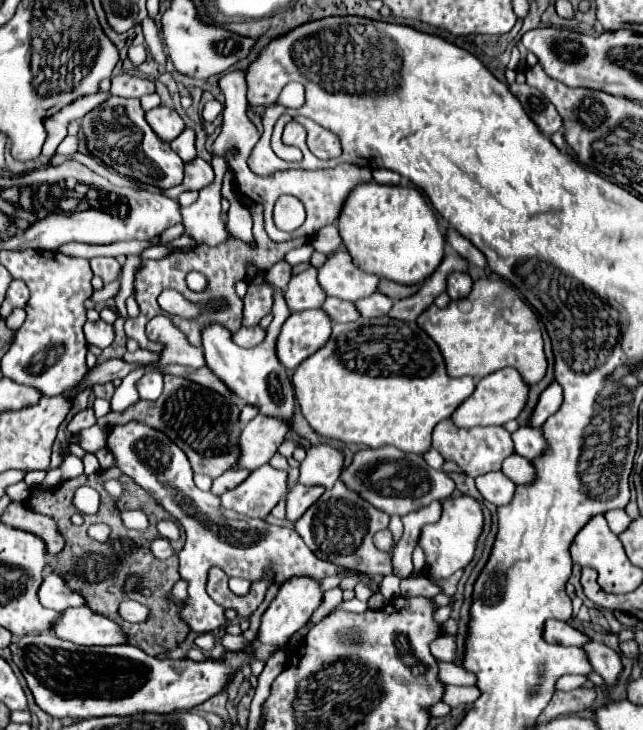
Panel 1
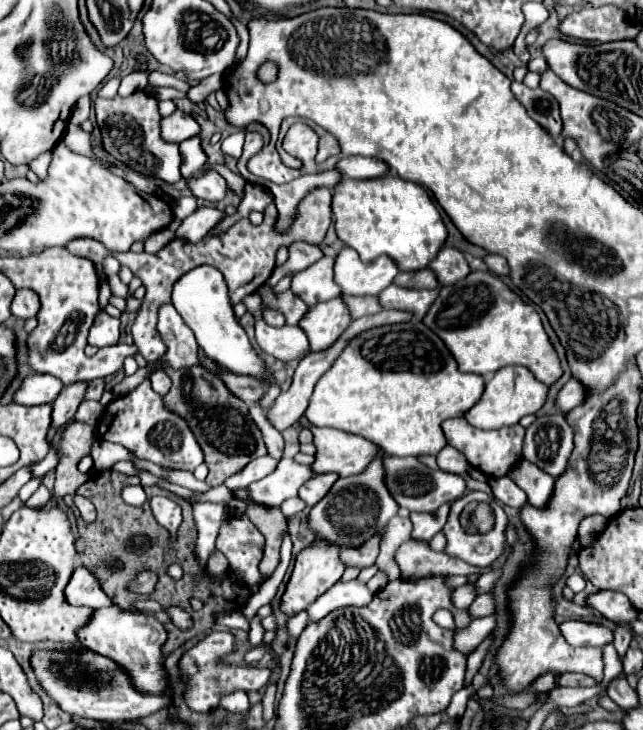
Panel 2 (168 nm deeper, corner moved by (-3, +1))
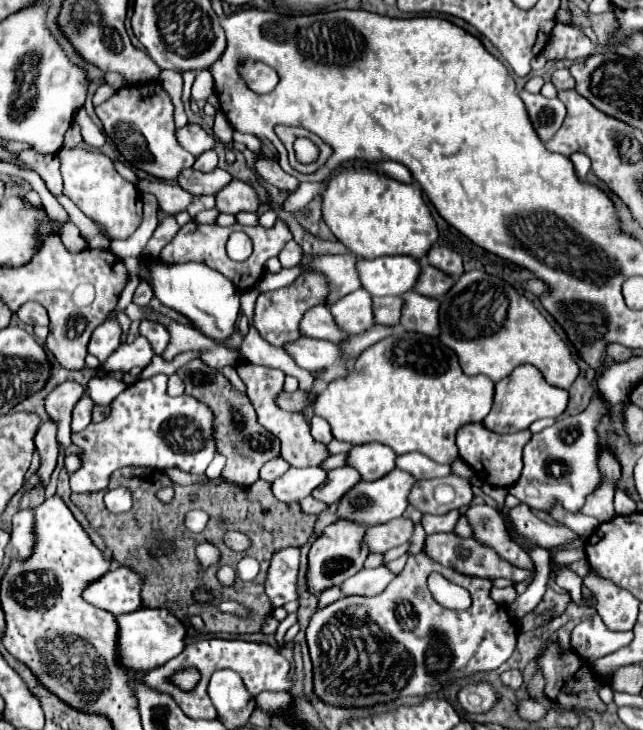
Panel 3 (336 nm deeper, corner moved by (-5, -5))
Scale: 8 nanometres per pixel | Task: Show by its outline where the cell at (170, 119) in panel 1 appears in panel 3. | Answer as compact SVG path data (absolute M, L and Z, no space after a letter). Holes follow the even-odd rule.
M188 124L188 126L184 126L182 130L176 132L176 136L178 136L180 144L182 144L188 152L192 152L194 156L200 156L202 152L212 150L214 144L216 144L214 136L208 134L206 130L202 130L198 124Z

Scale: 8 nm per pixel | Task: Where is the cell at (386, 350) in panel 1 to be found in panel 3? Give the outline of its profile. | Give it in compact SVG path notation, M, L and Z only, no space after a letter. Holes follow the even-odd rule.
M396 332L368 350L364 350L352 372L344 380L334 380L318 394L314 402L314 412L326 418L332 426L332 434L338 440L350 444L380 442L390 446L398 456L406 452L420 452L434 462L452 464L458 458L458 448L454 444L454 434L460 426L468 422L480 422L492 408L494 382L488 376L466 376L458 364L456 352L446 348L438 338L430 338L416 332Z

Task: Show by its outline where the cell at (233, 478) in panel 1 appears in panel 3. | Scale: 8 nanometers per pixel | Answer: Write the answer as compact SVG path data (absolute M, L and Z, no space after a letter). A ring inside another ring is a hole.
M276 458L276 460L270 460L268 464L264 464L264 468L260 470L260 478L262 480L268 480L268 482L274 482L278 476L282 476L286 470L290 468L290 464L284 460L284 458Z

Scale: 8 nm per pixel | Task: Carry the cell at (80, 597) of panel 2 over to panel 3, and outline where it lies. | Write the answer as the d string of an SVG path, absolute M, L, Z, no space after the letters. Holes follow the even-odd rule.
M120 566L108 572L104 580L88 586L84 598L98 608L104 608L112 614L126 614L142 608L142 584L144 576L132 568Z

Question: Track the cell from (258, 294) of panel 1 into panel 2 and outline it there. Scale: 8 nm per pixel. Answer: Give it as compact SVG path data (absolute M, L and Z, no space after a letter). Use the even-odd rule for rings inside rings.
M264 284L258 288L258 294L262 298L262 310L278 310L286 316L286 324L296 326L302 316L308 312L308 306L294 296L290 290L286 292L274 292L270 284Z

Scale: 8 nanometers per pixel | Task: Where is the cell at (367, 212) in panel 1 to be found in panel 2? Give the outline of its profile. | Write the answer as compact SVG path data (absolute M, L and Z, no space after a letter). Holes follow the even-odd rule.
M380 176L372 180L344 178L332 190L332 212L338 238L354 248L362 262L388 256L400 272L416 272L428 268L446 242L446 226L428 192L400 176Z

